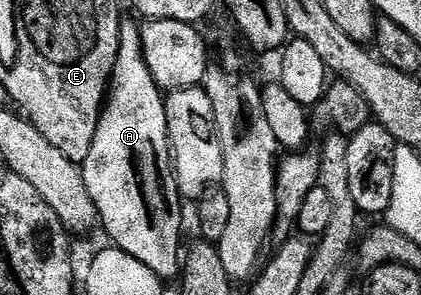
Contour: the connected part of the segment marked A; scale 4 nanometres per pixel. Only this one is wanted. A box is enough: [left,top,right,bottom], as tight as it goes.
[80,20,184,279]

